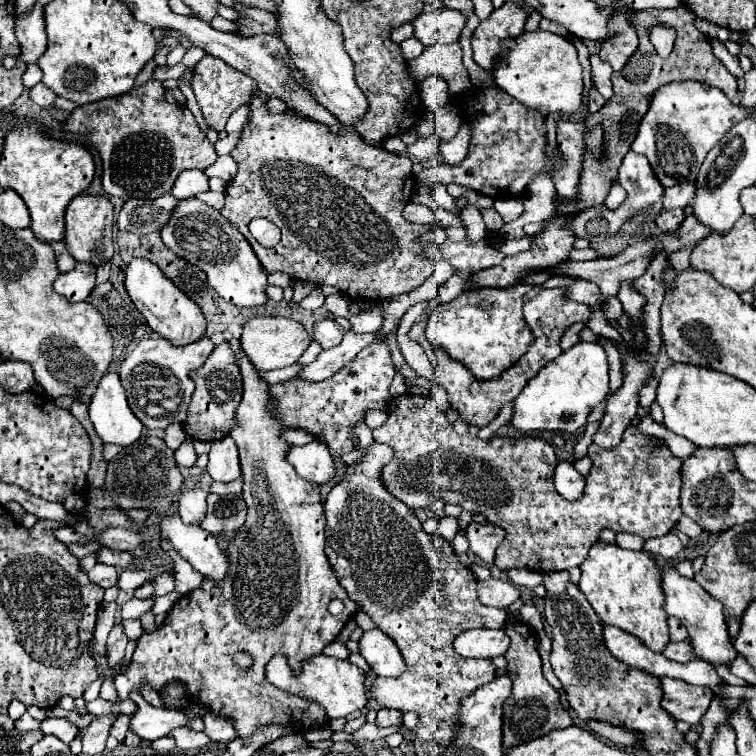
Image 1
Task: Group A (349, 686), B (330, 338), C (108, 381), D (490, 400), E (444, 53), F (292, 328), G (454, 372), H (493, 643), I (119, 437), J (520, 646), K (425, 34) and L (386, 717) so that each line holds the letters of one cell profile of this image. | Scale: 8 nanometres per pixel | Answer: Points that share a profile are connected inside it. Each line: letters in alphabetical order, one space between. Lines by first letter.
A
B
C I
D G
E
F
H
J
K
L

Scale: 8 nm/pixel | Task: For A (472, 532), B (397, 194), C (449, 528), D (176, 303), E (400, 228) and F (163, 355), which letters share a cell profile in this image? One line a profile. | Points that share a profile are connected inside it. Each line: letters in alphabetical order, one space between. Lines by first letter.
A
B E
C
D
F

